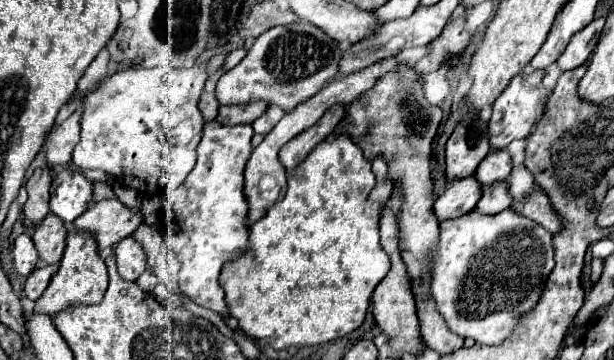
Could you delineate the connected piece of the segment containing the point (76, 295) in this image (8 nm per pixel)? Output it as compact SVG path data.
M70 231L66 237L66 249L64 257L60 261L58 273L52 277L50 285L42 293L42 297L36 301L34 311L46 313L54 317L58 311L62 311L68 305L94 305L100 303L108 287L108 271L104 261L98 255L98 243L88 231Z

